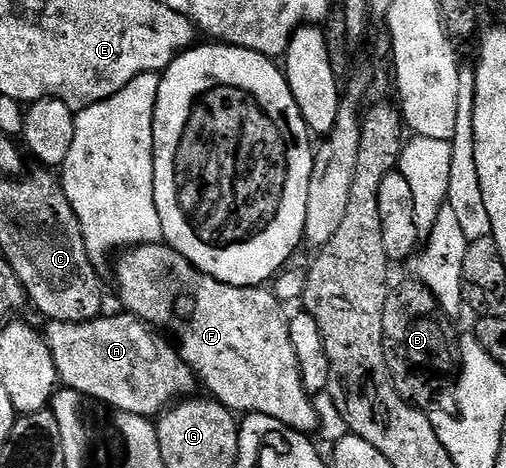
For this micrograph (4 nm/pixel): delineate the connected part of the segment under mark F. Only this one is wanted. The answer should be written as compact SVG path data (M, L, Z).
M165 242L140 244L125 249L119 256L122 257L118 260L118 296L122 299L121 307L127 313L155 325L166 324L173 318L174 303L181 298L182 292L194 299L194 313L182 332L180 351L182 361L193 370L201 387L207 388L213 399L235 414L259 412L303 434L313 433L318 424L318 412L310 401L313 400L311 393L304 390L304 382L300 378L296 352L292 350L290 322L287 313L282 313L283 301L277 300L269 287L241 288L220 282L192 267Z

